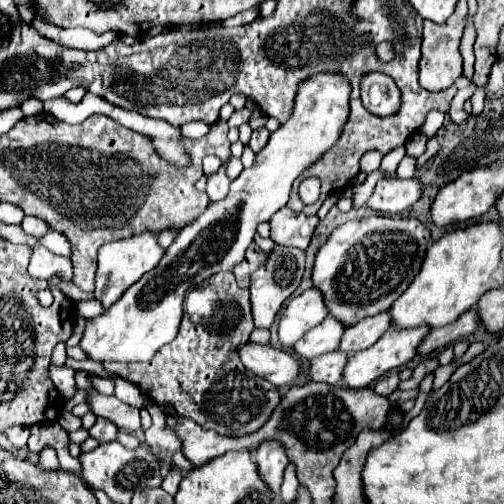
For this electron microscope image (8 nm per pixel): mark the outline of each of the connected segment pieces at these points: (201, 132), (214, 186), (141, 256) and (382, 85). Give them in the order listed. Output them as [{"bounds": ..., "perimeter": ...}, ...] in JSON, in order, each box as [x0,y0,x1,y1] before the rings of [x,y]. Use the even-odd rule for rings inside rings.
[{"bounds":[182,122,210,140],"perimeter":[[[188,122],[182,128],[182,136],[184,138],[190,138],[190,140],[200,140],[200,138],[204,138],[208,134],[208,130],[210,128],[204,122]]]},{"bounds":[206,160,232,202],"perimeter":[[[228,160],[222,162],[222,166],[220,166],[218,172],[214,172],[214,174],[208,176],[206,194],[210,196],[212,202],[216,202],[216,200],[220,200],[220,198],[224,198],[224,196],[228,194],[228,188],[230,188],[230,182],[232,182],[232,180],[226,176],[226,170],[224,170],[226,164],[228,164]]]},{"bounds":[94,232,164,310],"perimeter":[[[148,232],[148,234],[140,234],[140,236],[132,236],[126,240],[116,240],[116,242],[108,242],[100,248],[97,259],[96,270],[96,288],[94,288],[94,298],[102,304],[104,310],[108,310],[126,290],[128,284],[132,286],[134,282],[138,282],[146,272],[150,272],[152,268],[156,268],[156,264],[160,262],[164,248],[160,248],[158,244],[152,246],[152,236],[156,240],[156,234]]]},{"bounds":[362,72,400,116],"perimeter":[[[370,72],[362,78],[362,104],[372,114],[392,116],[400,110],[400,90],[394,80],[380,72]]]}]

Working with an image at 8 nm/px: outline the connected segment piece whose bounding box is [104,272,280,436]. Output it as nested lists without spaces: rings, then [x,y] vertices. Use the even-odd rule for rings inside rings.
[[[220,272],[208,280],[214,290],[218,290],[220,300],[212,318],[206,322],[192,322],[188,314],[182,318],[180,332],[176,340],[166,344],[156,356],[144,364],[104,364],[104,368],[134,386],[140,388],[154,404],[170,404],[180,416],[186,416],[200,424],[202,428],[216,430],[224,436],[244,436],[256,432],[276,404],[280,394],[274,384],[260,380],[254,372],[246,374],[246,368],[236,356],[236,348],[248,342],[250,332],[254,330],[252,310],[250,310],[250,292],[236,286],[236,280],[230,272]]]

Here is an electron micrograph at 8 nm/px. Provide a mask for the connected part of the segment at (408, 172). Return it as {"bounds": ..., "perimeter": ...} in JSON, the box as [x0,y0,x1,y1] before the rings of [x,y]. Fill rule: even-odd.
{"bounds":[396,156,418,179],"perimeter":[[[406,156],[406,158],[403,158],[402,162],[400,162],[400,166],[398,166],[396,173],[401,179],[409,179],[414,177],[416,170],[418,170],[416,160],[414,160],[412,156]]]}

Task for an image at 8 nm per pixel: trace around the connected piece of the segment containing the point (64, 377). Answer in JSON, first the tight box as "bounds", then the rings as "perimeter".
{"bounds":[50,366,76,398],"perimeter":[[[50,366],[50,380],[54,382],[56,390],[64,396],[64,398],[72,398],[76,392],[76,384],[74,384],[74,370],[68,366]]]}

